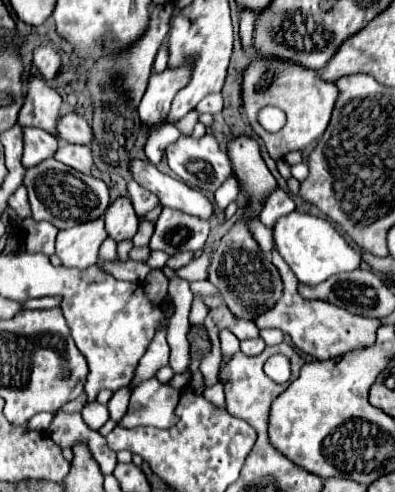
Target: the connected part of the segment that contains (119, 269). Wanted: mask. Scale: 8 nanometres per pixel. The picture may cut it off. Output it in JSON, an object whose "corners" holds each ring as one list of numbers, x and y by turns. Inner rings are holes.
{"corners":[[127,260,127,262,121,262,111,266,111,264,101,264,103,270,107,270,109,274,113,274,117,280,127,280,127,282,143,282,145,280,145,274,151,272,151,268,143,262,133,262,133,260]]}

